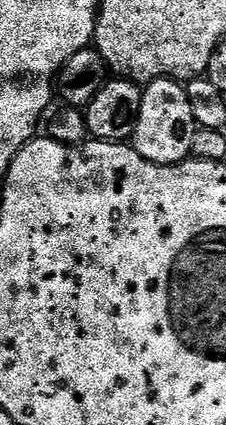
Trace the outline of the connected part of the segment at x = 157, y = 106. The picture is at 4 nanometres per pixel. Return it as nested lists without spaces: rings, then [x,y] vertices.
[[[155,80],[142,91],[142,110],[138,110],[138,126],[131,143],[136,152],[150,162],[180,164],[192,156],[197,127],[187,87],[179,80]]]

